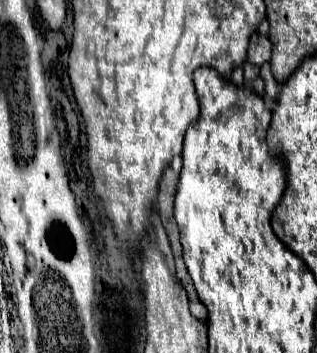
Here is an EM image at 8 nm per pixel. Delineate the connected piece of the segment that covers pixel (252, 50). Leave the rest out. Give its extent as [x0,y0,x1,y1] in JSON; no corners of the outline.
[248,31,272,65]

